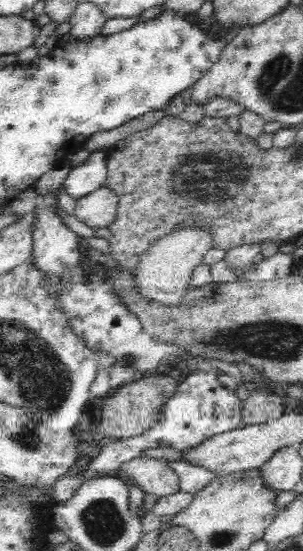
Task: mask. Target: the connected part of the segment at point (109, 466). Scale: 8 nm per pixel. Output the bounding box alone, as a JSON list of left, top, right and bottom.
[83,368,242,479]

